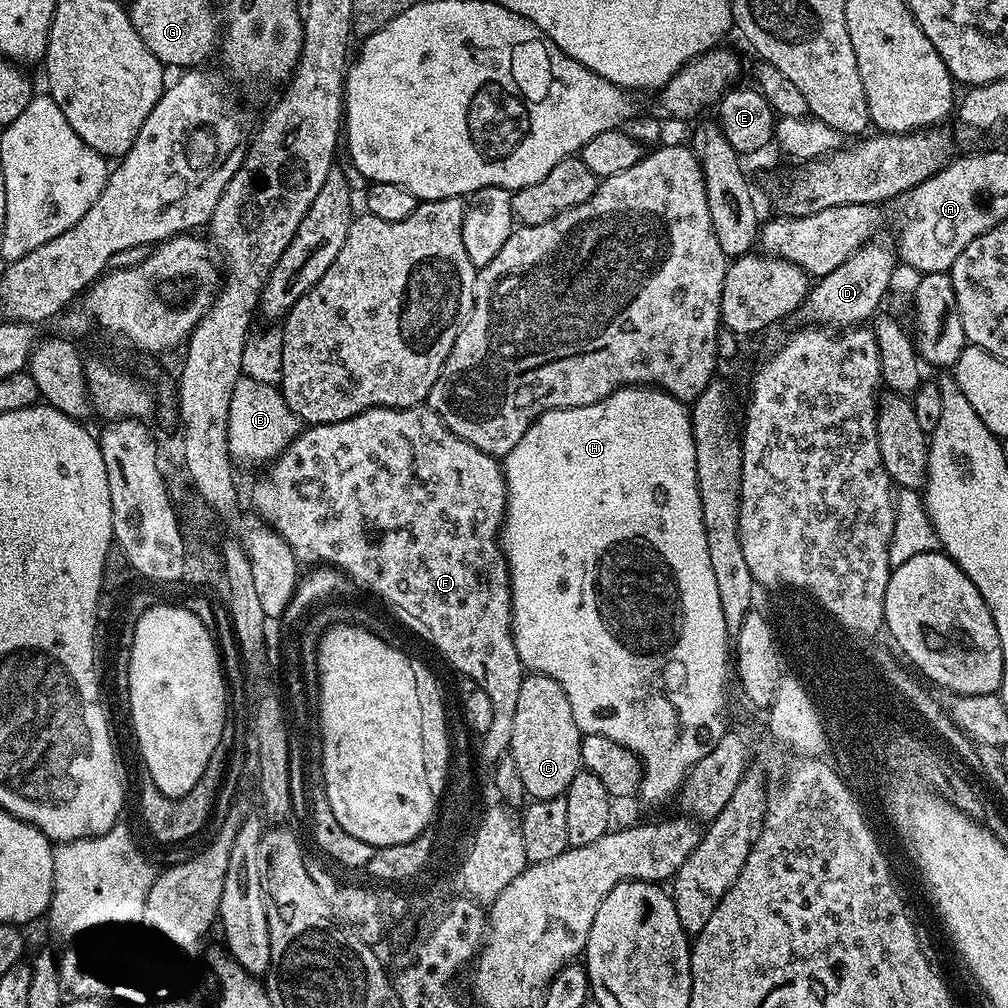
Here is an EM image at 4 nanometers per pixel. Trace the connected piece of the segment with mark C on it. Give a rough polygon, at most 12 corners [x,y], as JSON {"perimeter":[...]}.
{"perimeter":[[554,678],[515,689],[510,757],[533,801],[561,799],[582,733]]}

